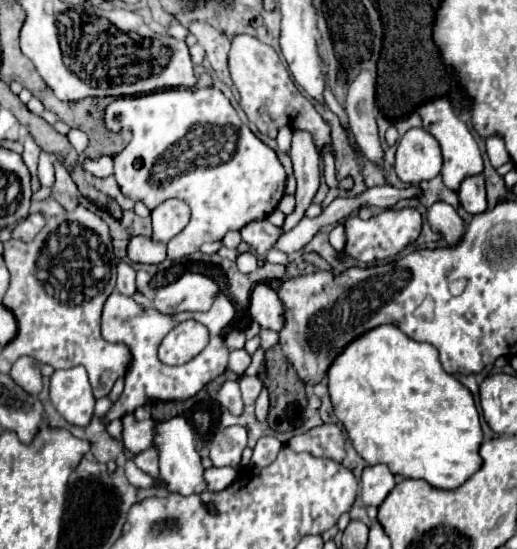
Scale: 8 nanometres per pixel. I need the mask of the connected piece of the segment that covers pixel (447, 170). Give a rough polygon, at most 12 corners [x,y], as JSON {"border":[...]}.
{"border":[[450,100],[418,108],[442,146],[442,180],[458,190],[484,170],[478,144]]}

